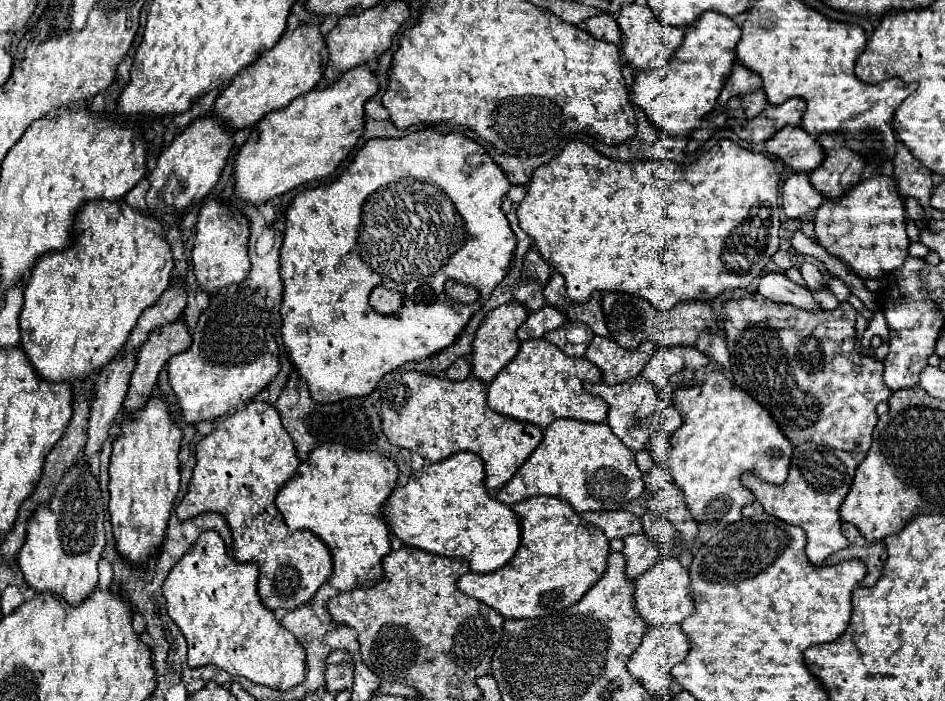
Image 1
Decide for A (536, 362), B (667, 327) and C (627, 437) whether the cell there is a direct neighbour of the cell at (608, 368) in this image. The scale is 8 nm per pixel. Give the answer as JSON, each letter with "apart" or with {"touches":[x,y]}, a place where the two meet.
{"A":{"touches":[595,365]},"B":{"touches":[635,346]},"C":{"touches":[619,383]}}

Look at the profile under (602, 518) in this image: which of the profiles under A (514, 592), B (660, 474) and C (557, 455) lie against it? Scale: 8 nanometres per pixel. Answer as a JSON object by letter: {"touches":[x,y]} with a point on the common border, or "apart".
{"A":{"touches":[595,526]},"B":"apart","C":{"touches":[601,509]}}

